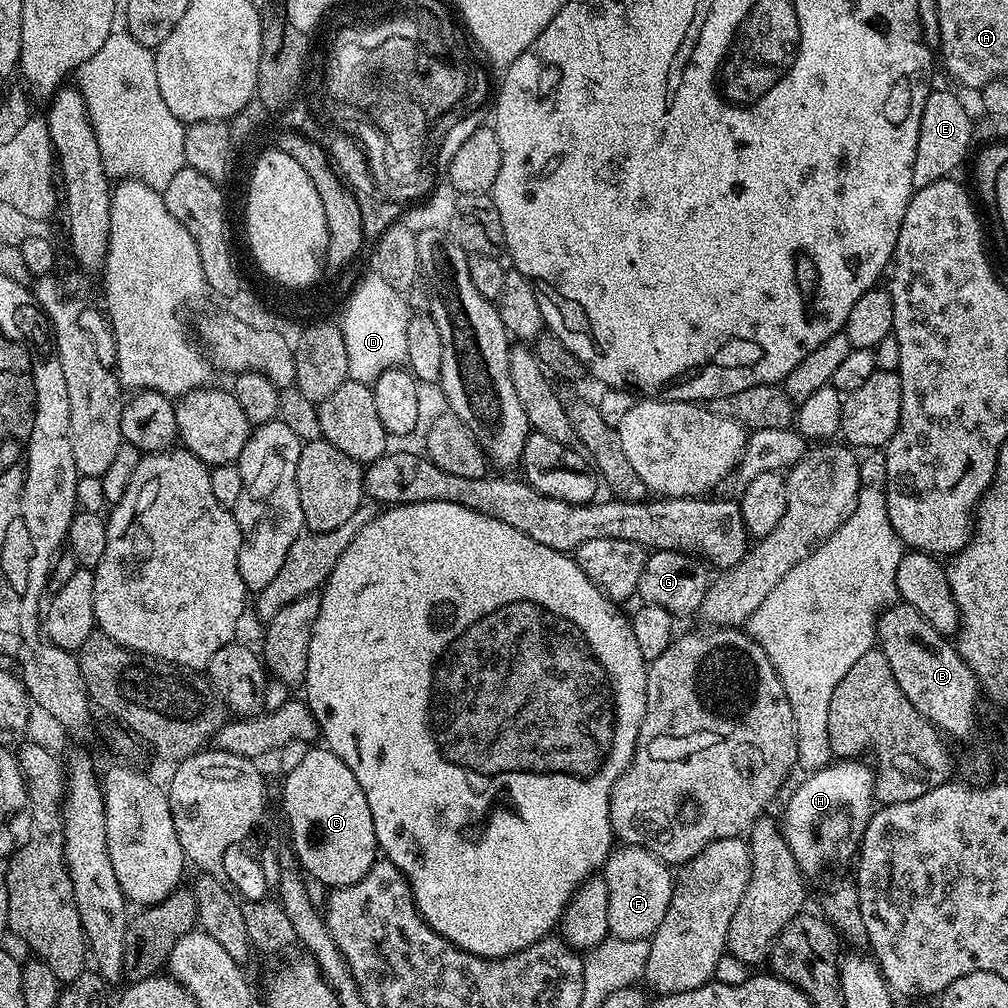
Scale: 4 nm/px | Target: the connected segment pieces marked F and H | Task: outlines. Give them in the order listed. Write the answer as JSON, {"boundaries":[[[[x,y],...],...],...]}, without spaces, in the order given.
{"boundaries":[[[[624,844],[609,852],[602,875],[610,894],[609,933],[617,940],[648,940],[658,930],[670,906],[673,869],[652,852],[633,844]]],[[[856,758],[829,763],[828,767],[805,775],[805,780],[793,790],[784,808],[782,828],[790,834],[792,857],[805,877],[818,875],[843,850],[851,836],[863,836],[874,811],[874,772],[865,764]]]]}

